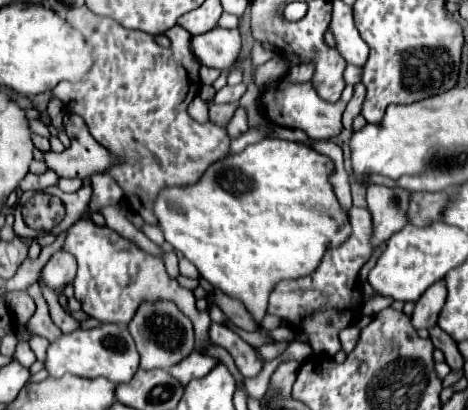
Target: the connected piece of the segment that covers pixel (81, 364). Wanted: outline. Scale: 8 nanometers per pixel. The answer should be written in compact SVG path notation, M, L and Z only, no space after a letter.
M102 323L94 329L78 329L74 333L62 335L54 343L50 343L46 369L50 377L62 377L66 373L86 379L106 377L114 385L120 385L120 383L128 383L138 371L138 351L126 325Z

